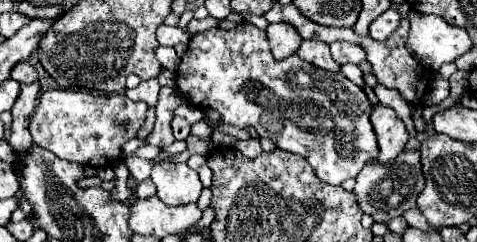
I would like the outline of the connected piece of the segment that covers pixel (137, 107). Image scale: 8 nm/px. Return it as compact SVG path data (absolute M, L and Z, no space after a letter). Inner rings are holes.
M46 90L38 98L38 106L30 118L30 132L34 144L50 150L62 160L86 164L94 168L114 168L124 156L122 146L138 136L146 120L146 102L134 102L126 94L92 96L82 90Z

